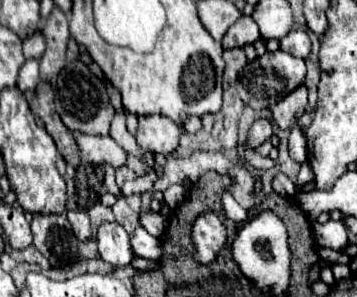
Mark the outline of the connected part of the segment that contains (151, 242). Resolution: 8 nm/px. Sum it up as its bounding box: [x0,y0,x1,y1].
[131,226,161,260]

